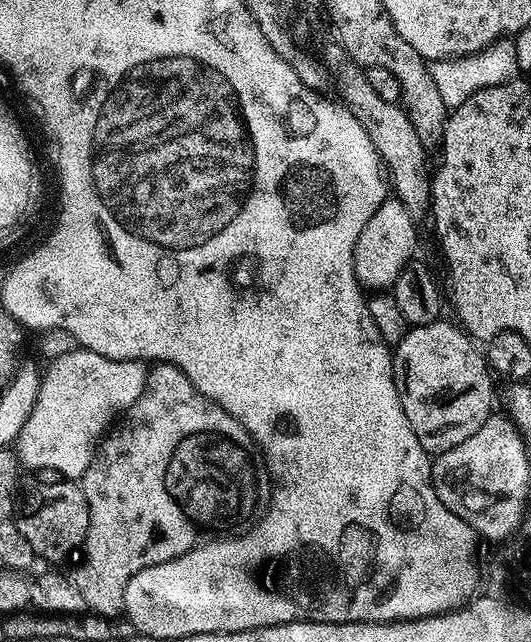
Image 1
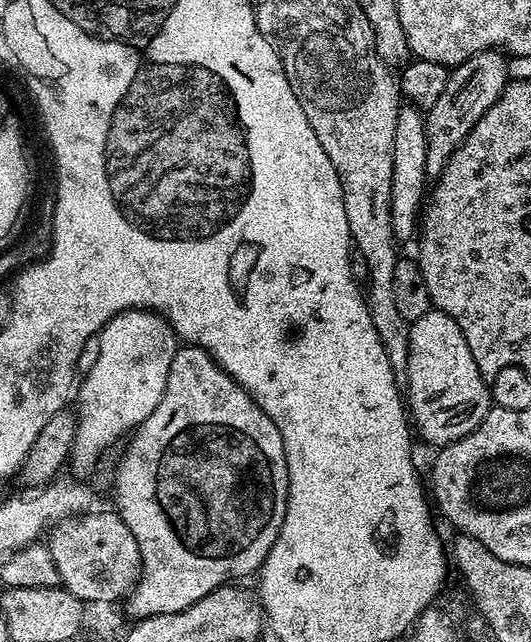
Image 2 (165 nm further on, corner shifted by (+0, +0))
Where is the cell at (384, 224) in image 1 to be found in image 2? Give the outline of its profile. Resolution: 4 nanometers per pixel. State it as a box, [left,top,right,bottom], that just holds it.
[390,106,428,242]

